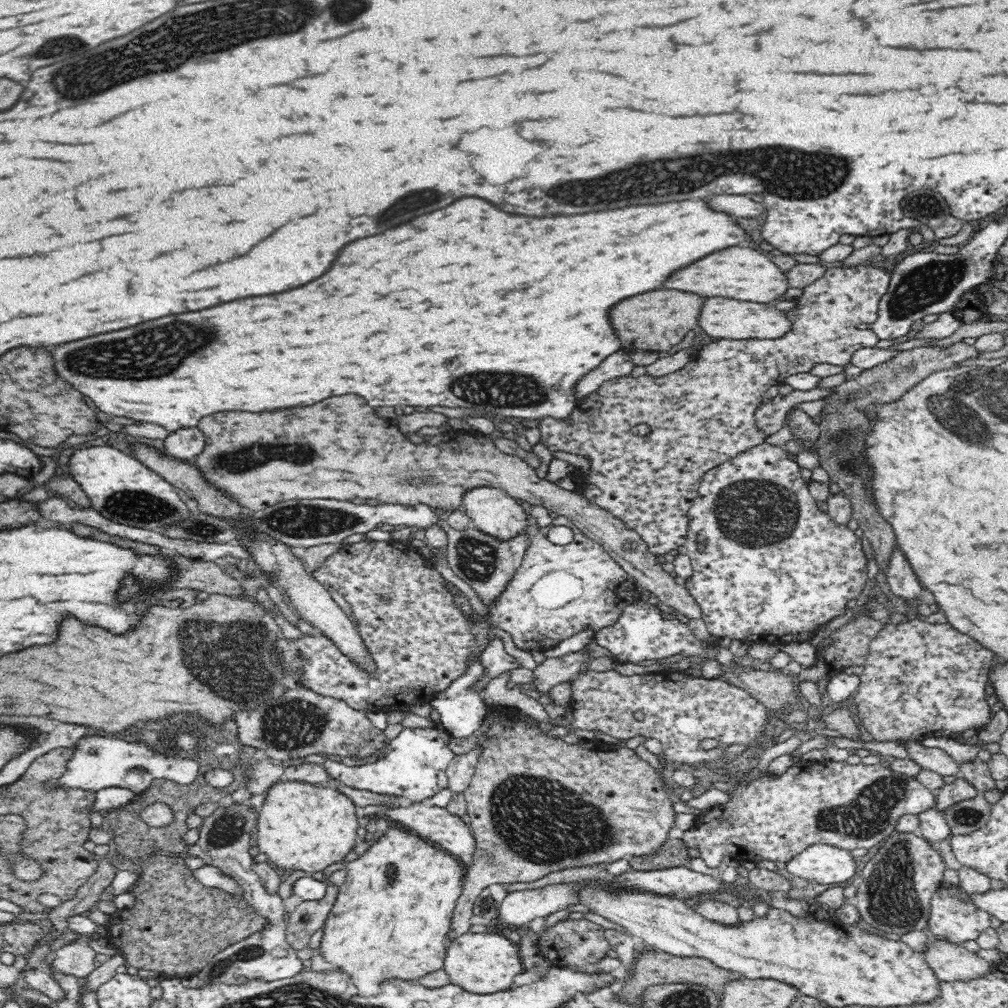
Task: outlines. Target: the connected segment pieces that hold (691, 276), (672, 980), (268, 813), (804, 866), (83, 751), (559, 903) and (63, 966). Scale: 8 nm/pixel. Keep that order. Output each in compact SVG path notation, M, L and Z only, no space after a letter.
M732 246L726 250L718 250L716 254L708 254L706 258L696 260L692 266L684 266L676 270L668 280L666 288L694 292L701 297L733 298L739 301L770 303L780 298L788 290L785 272L770 261L759 249Z
M646 947L644 950L637 952L634 956L633 965L620 985L613 985L614 996L619 1001L627 1003L633 1007L642 1007L643 994L645 990L654 985L692 983L704 984L710 990L713 990L719 996L722 996L726 982L743 978L740 973L731 972L716 966L706 957L675 957L656 949Z
M286 780L276 782L267 792L257 812L259 852L268 855L275 867L295 868L308 874L342 861L358 841L354 801L337 789Z
M818 843L790 858L785 868L792 876L826 885L849 880L856 870L854 859L850 851Z
M82 738L72 747L73 755L68 762L67 771L58 779L58 785L81 788L97 793L102 788L117 786L127 788L138 795L147 790L156 778L166 778L172 782L188 784L198 774L198 762L188 758L174 758L168 754L158 754L144 744L122 742L118 738Z
M559 883L555 885L548 885L541 889L533 890L521 890L508 893L502 900L502 903L498 904L498 916L500 922L508 924L508 926L523 926L532 922L534 918L540 918L552 914L552 912L558 912L570 904L576 904L576 895L574 895L576 887L572 883Z
M80 941L56 948L51 964L62 974L73 974L77 978L82 978L94 970L95 956L94 949Z

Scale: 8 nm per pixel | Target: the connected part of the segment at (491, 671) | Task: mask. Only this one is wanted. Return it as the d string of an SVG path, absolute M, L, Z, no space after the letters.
M492 639L481 654L479 661L482 664L485 674L471 687L475 692L484 692L485 687L494 678L499 677L504 672L520 667L515 658L506 654L502 640Z

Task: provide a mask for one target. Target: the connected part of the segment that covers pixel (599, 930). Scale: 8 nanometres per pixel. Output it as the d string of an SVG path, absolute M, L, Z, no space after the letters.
M583 918L578 920L562 920L559 923L556 923L554 928L551 928L550 930L547 930L541 934L540 941L538 941L536 944L538 948L538 954L545 956L547 960L551 962L552 966L562 965L563 967L568 967L569 965L574 964L574 966L580 966L584 969L589 969L589 967L594 964L594 962L602 960L602 958L606 956L606 952L610 950L610 945L604 937L604 932L604 928L599 926L599 924Z

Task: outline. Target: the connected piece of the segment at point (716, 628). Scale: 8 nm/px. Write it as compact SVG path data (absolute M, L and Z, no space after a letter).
M763 443L741 452L730 458L720 466L708 470L696 490L696 498L688 512L688 530L686 536L686 553L692 565L692 574L684 584L690 597L698 604L702 611L700 618L704 620L708 633L719 639L730 638L747 643L768 642L781 644L808 639L817 630L817 627L838 618L846 613L849 600L857 598L868 582L867 557L862 551L861 537L856 536L854 530L847 525L838 524L828 512L822 511L816 499L808 493L806 481L800 475L800 466L790 453L778 446Z

